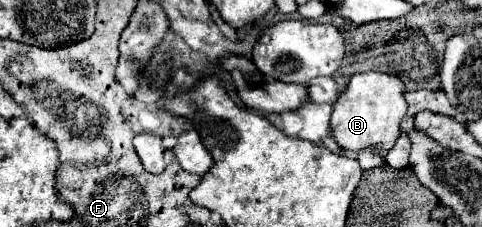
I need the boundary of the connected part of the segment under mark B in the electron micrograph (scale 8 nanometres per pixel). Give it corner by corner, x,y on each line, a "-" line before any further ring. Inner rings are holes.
373,70
353,74
351,82
341,92
331,112
331,130
337,144
353,152
377,146
379,152
385,156
399,138
401,120
407,114
407,102
403,94
405,94
405,84
393,74
383,74

